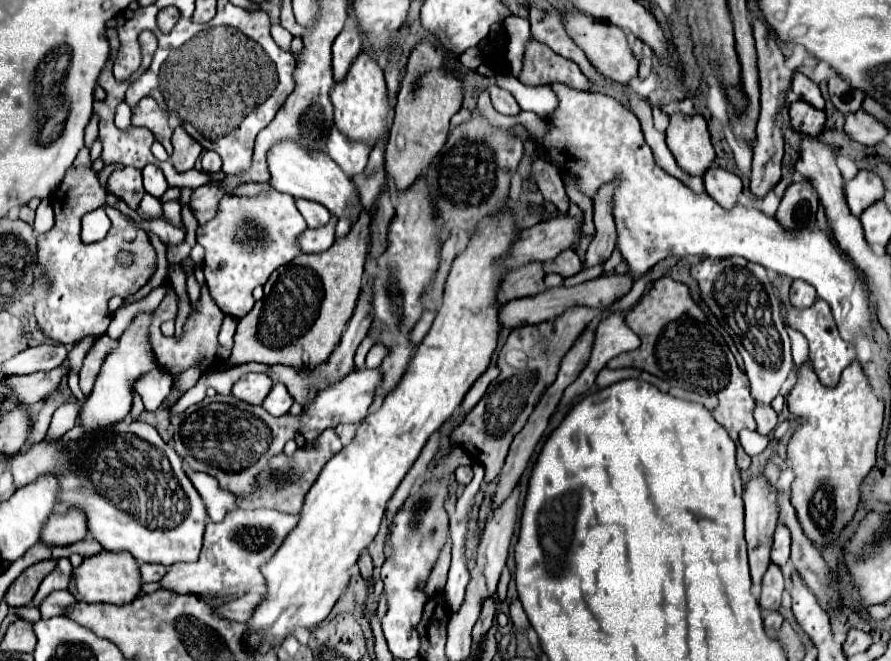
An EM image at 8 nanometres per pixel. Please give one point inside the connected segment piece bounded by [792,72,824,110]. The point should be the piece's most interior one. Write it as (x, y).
(804, 88)

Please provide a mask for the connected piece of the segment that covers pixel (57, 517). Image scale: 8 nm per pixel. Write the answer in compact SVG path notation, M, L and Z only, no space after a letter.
M66 508L64 512L52 514L48 518L44 530L40 530L40 542L48 546L68 546L86 538L86 534L88 528L84 522L84 514L80 514L80 510Z

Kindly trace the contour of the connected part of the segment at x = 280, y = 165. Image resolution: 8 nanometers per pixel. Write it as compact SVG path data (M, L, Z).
M280 140L276 146L268 150L268 172L270 172L268 184L274 190L292 194L294 198L308 198L320 202L338 218L344 216L350 202L358 200L352 180L348 180L324 152L308 150L294 140Z

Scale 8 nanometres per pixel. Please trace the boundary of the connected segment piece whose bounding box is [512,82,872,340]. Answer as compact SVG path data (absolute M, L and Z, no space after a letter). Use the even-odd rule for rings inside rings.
M560 82L550 86L558 98L558 108L546 116L546 134L542 138L534 138L522 124L512 128L512 134L524 142L524 156L530 160L520 176L528 182L530 164L536 158L548 160L550 156L550 162L562 174L566 170L570 184L590 200L594 200L600 186L616 180L618 186L612 194L612 216L618 234L616 248L626 258L630 276L640 278L654 264L666 258L742 256L750 262L762 264L766 270L812 284L830 304L844 340L872 332L864 276L838 250L836 242L826 232L814 228L792 234L782 230L776 218L766 216L758 208L738 204L732 210L724 210L722 206L716 206L706 192L696 194L656 166L652 150L644 142L638 118L616 98L602 92L578 92Z

